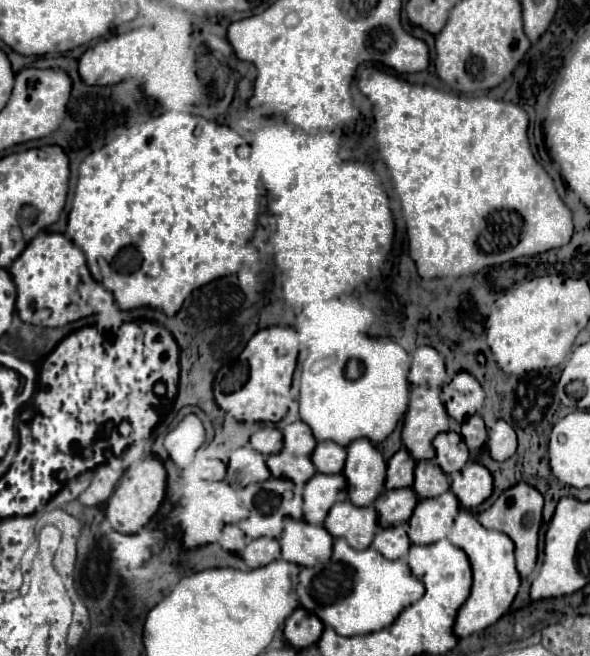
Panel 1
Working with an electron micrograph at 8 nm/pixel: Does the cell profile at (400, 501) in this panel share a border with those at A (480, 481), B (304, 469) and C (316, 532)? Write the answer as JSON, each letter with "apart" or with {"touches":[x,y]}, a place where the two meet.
{"A":"apart","B":"apart","C":"apart"}

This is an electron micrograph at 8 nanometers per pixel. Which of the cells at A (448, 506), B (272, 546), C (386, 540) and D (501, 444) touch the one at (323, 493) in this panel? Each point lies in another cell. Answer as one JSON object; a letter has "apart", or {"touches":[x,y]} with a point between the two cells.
{"A":"apart","B":"apart","C":"apart","D":"apart"}

